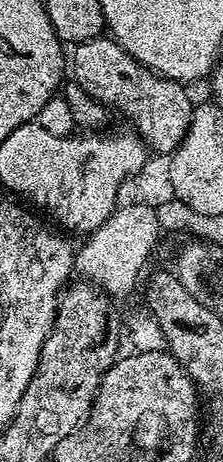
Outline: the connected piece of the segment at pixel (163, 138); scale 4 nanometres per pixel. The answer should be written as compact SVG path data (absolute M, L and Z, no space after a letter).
M100 36L88 42L78 43L74 50L75 55L72 58L70 55L69 58L69 74L74 82L81 88L85 88L85 92L89 92L89 96L93 96L93 100L97 100L102 106L128 114L131 117L130 125L134 133L138 134L154 153L156 150L156 155L174 154L181 140L185 140L191 123L193 101L191 102L190 96L187 95L188 87L184 83L175 82L172 78L163 78L160 74L154 74L152 70L133 60L133 56L129 56L129 52L125 52L125 48L121 48L110 36Z

